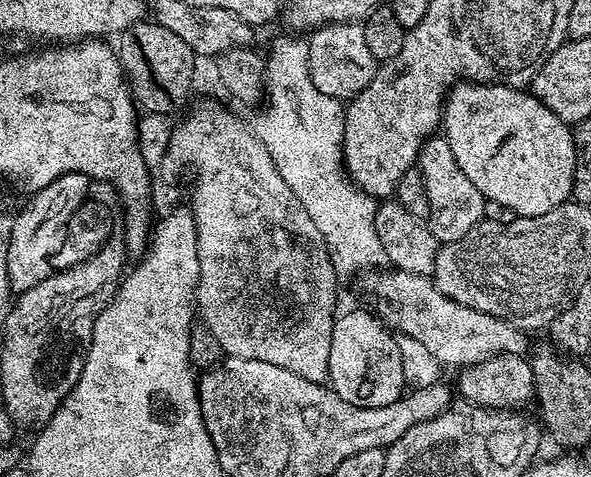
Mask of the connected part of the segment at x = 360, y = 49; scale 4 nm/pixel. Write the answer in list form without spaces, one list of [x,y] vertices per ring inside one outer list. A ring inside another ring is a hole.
[[[360,22],[328,23],[312,32],[307,42],[309,72],[311,81],[315,81],[315,89],[327,93],[327,97],[348,101],[371,85],[379,64],[375,57],[371,57],[371,49],[367,49],[365,28]]]

